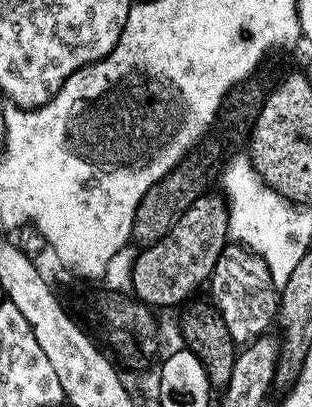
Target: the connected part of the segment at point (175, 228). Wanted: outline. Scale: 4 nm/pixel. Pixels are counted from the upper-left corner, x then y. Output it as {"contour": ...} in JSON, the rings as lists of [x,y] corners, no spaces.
{"contour":[[[199,195],[183,215],[159,239],[159,243],[144,246],[133,261],[132,296],[154,310],[169,309],[172,305],[184,306],[189,296],[210,280],[216,261],[224,251],[228,233],[228,207],[224,196]]]}

